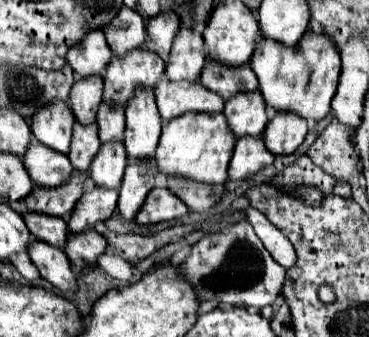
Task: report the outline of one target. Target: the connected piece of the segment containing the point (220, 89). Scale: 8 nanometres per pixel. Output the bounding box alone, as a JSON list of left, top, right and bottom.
[199,62,257,100]

